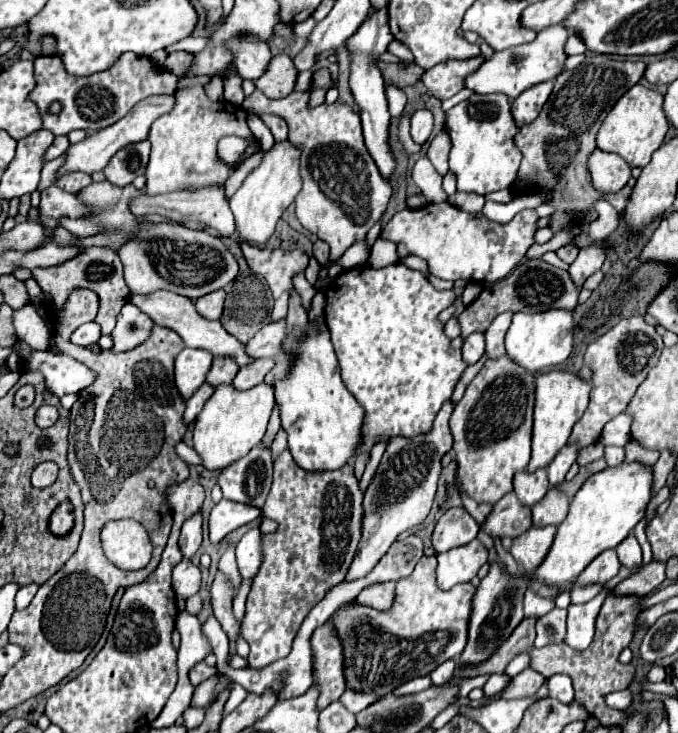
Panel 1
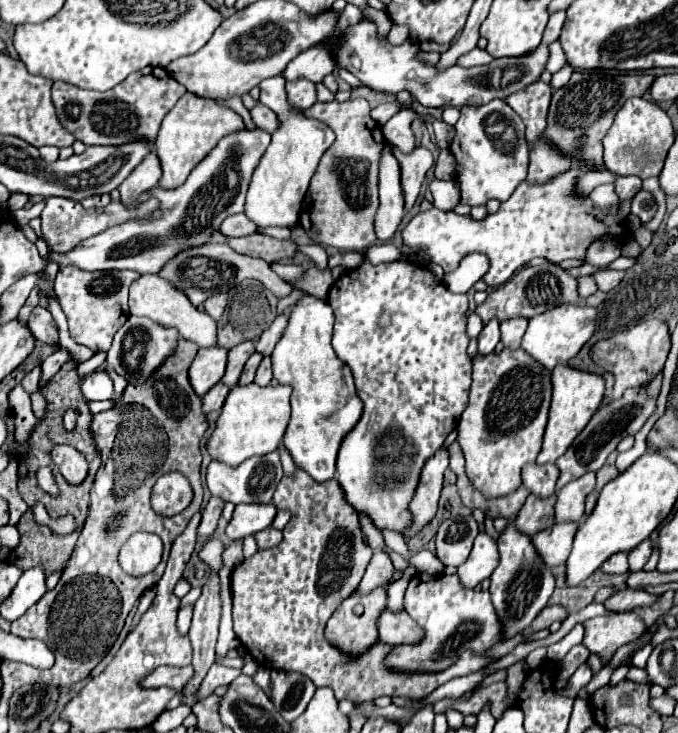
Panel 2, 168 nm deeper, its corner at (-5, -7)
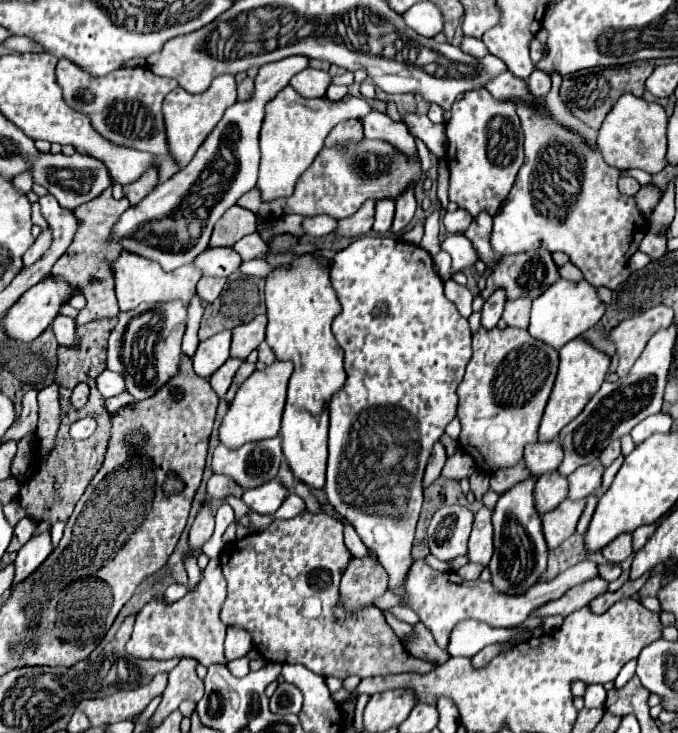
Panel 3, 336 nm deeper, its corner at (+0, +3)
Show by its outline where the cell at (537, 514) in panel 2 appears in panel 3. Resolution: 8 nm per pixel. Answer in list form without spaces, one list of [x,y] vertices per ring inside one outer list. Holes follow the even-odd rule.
[[[557,470],[537,478],[535,504],[537,504],[539,514],[545,514],[545,512],[551,512],[553,508],[557,508],[567,498],[567,490],[569,490],[567,476],[557,474]]]

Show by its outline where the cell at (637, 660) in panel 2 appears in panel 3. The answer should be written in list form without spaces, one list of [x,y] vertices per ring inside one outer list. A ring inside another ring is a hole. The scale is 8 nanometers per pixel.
[[[631,660],[629,664],[623,666],[623,670],[619,672],[619,676],[615,678],[615,686],[613,686],[613,688],[621,688],[621,686],[625,686],[633,676],[635,676],[635,660]]]

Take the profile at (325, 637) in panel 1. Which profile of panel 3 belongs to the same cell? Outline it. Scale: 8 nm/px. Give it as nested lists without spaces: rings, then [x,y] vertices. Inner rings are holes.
[[[351,556],[349,566],[345,568],[343,578],[341,578],[341,598],[345,598],[347,610],[355,612],[363,606],[373,604],[373,598],[383,596],[385,590],[387,590],[387,572],[385,572],[385,568],[377,560],[373,560],[371,556],[365,556],[365,558]]]

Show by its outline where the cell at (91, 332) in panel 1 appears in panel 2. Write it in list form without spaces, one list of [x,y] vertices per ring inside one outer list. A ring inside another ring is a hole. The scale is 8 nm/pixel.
[[[60,348],[56,350],[52,356],[48,356],[44,362],[42,362],[42,380],[40,380],[40,386],[52,378],[52,372],[58,372],[70,358],[70,352],[66,348]]]

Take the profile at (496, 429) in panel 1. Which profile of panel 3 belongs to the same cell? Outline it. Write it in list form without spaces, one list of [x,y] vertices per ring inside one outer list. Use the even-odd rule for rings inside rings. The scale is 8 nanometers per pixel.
[[[483,326],[473,334],[473,358],[467,366],[465,378],[457,388],[459,396],[459,412],[461,418],[461,436],[459,444],[465,452],[469,452],[483,470],[497,470],[517,464],[523,458],[525,444],[537,442],[539,422],[551,394],[555,374],[559,366],[559,352],[545,342],[531,338],[527,330],[521,328],[493,328],[485,330]]]

